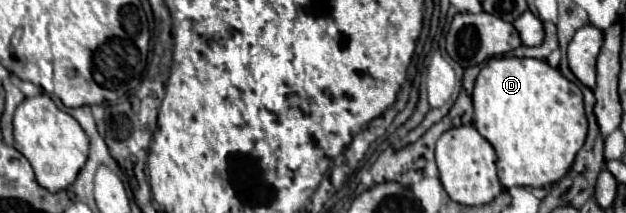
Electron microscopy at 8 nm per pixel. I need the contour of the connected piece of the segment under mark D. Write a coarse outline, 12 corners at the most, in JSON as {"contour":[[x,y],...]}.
{"contour":[[489,58],[475,128],[499,182],[543,188],[587,136],[583,94],[545,60]]}

